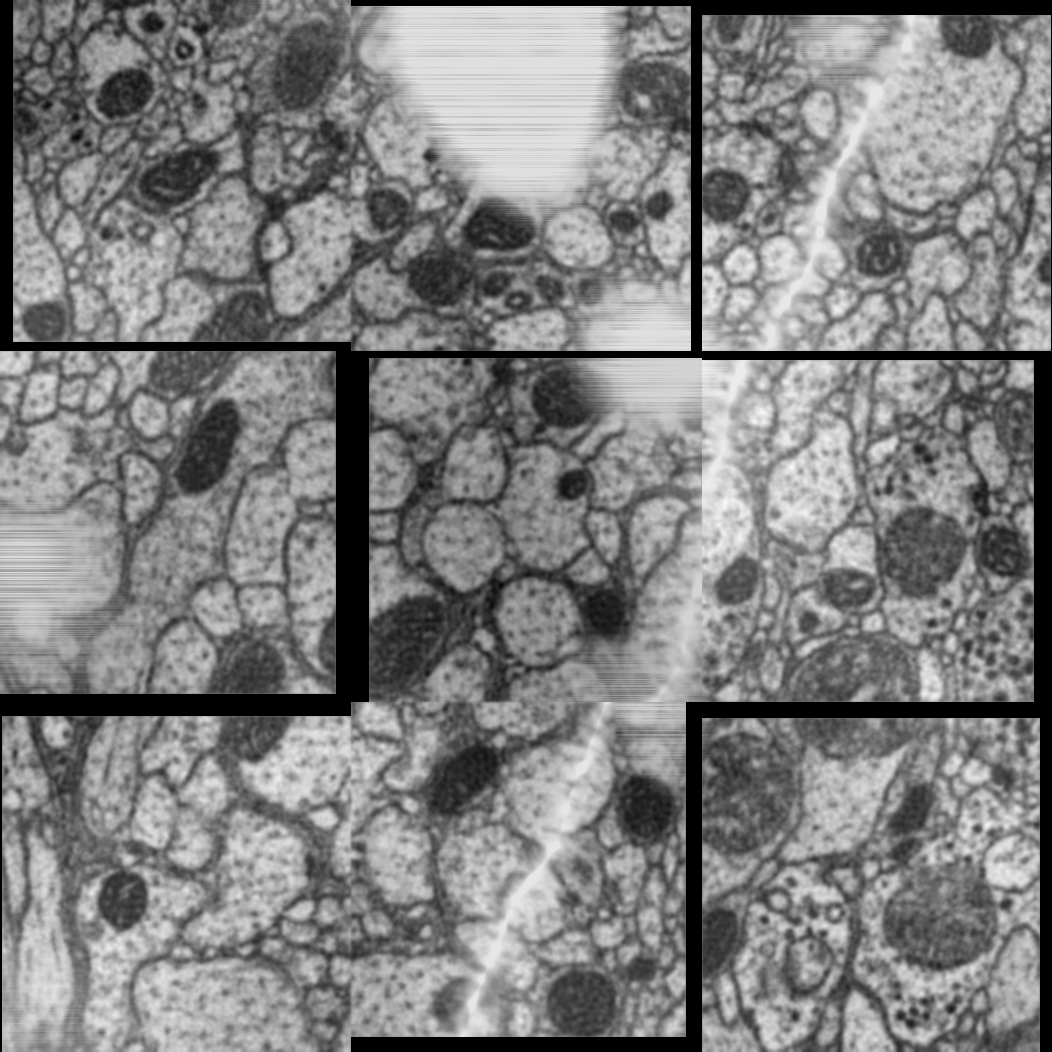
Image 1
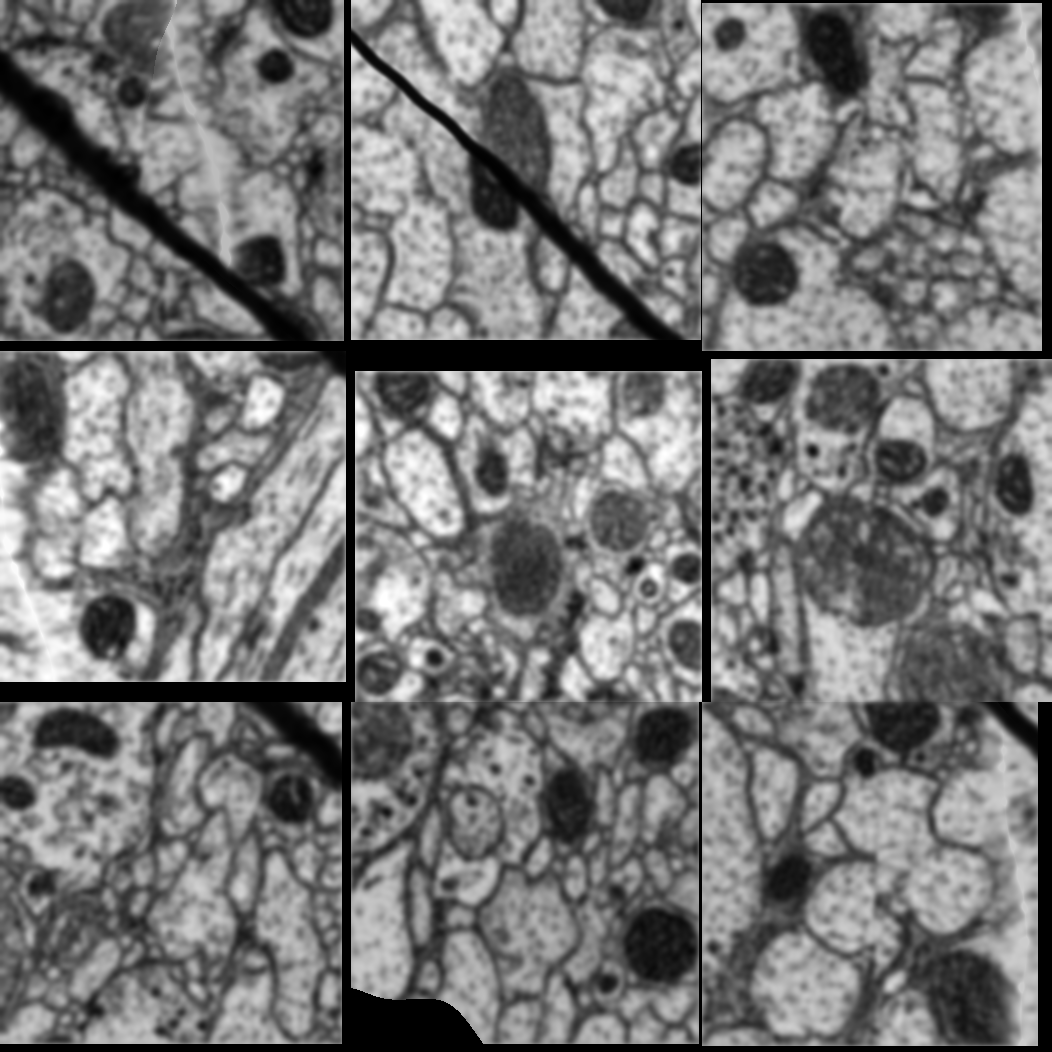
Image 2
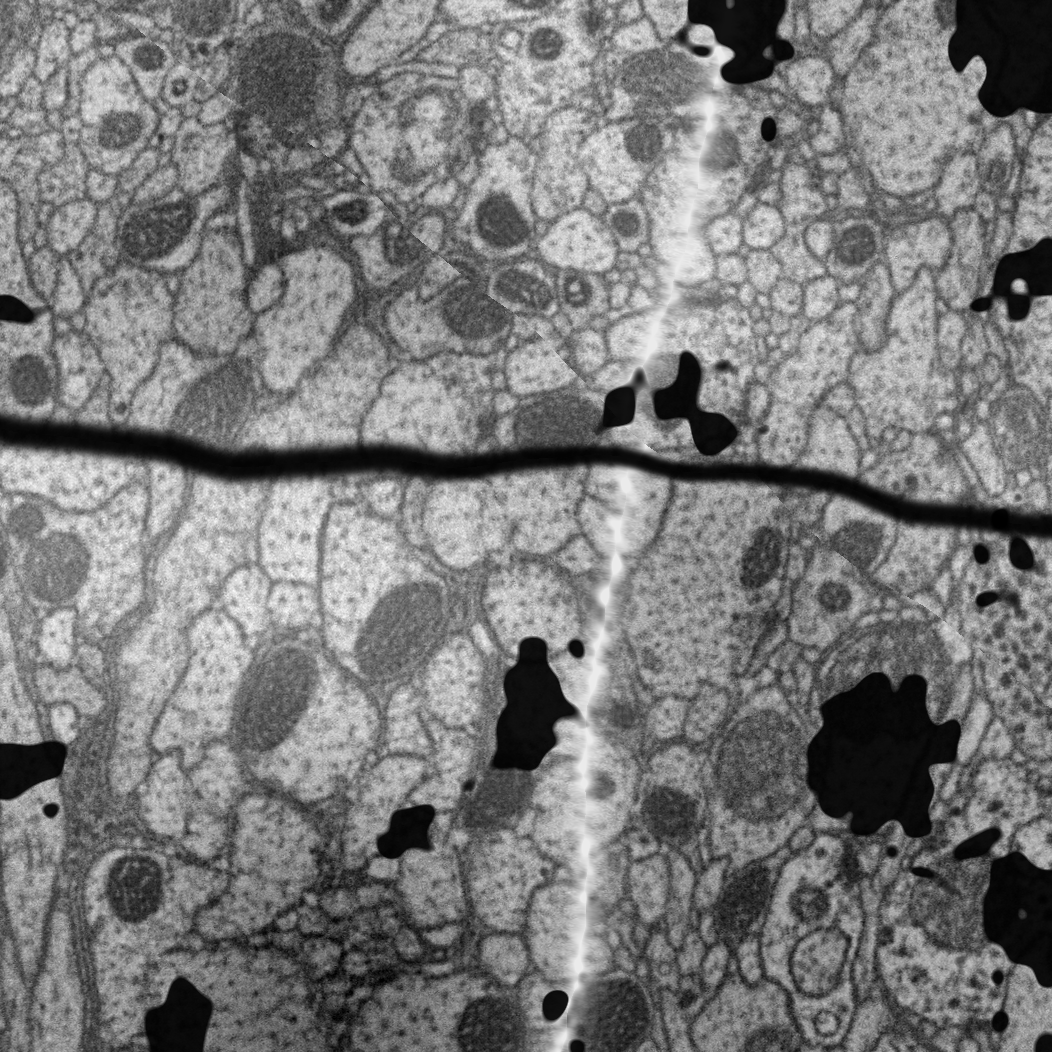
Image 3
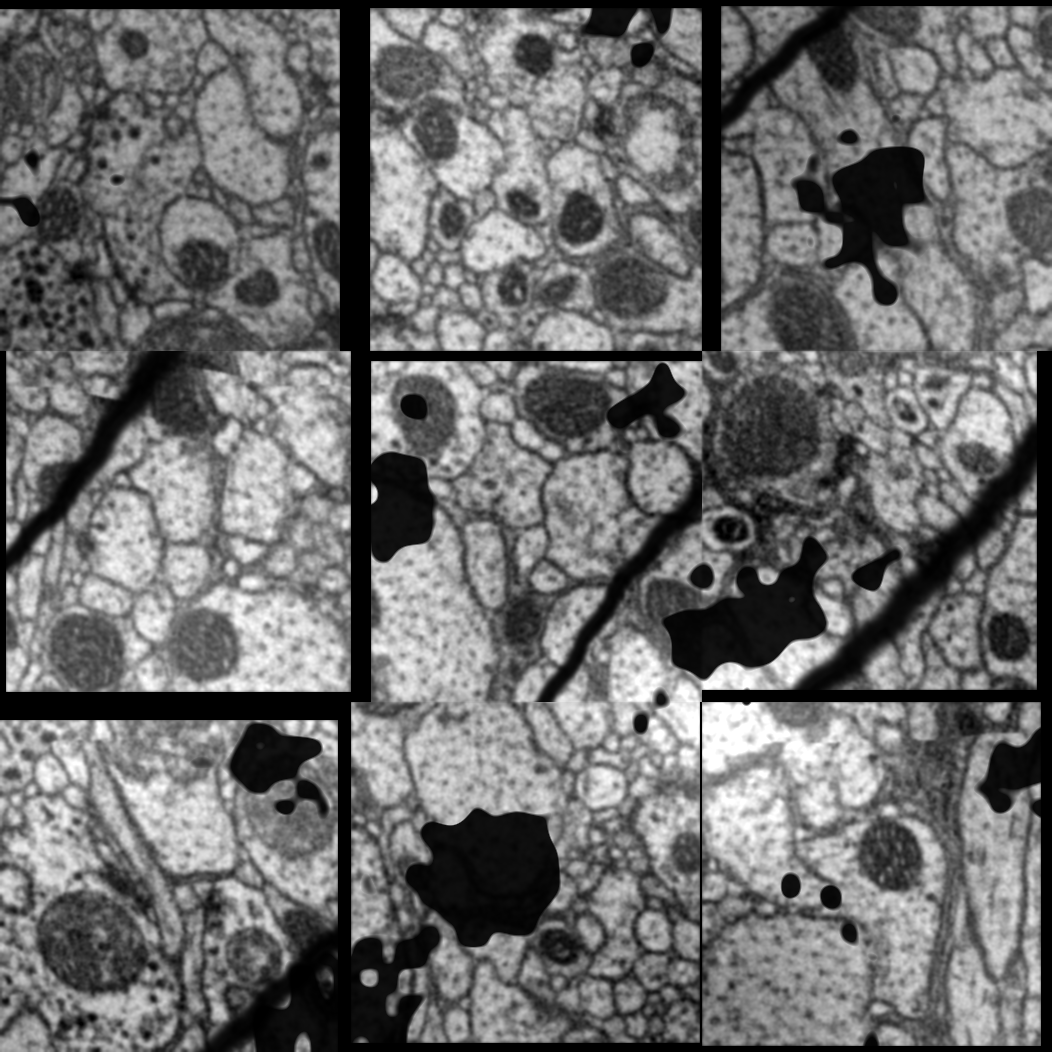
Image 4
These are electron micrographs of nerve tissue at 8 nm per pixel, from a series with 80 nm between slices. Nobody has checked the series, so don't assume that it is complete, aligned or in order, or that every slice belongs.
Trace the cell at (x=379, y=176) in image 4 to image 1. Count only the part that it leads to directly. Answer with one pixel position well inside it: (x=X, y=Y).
(x=724, y=176)

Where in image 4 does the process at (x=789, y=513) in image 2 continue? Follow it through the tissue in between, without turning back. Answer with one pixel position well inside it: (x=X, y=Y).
(x=135, y=321)

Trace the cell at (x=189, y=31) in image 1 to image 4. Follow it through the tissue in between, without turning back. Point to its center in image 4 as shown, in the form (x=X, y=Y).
(x=906, y=413)

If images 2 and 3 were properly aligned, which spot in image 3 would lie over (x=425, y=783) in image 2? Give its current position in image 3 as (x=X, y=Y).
(x=882, y=934)

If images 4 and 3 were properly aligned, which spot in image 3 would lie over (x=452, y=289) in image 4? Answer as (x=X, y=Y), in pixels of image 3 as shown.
(x=631, y=291)

